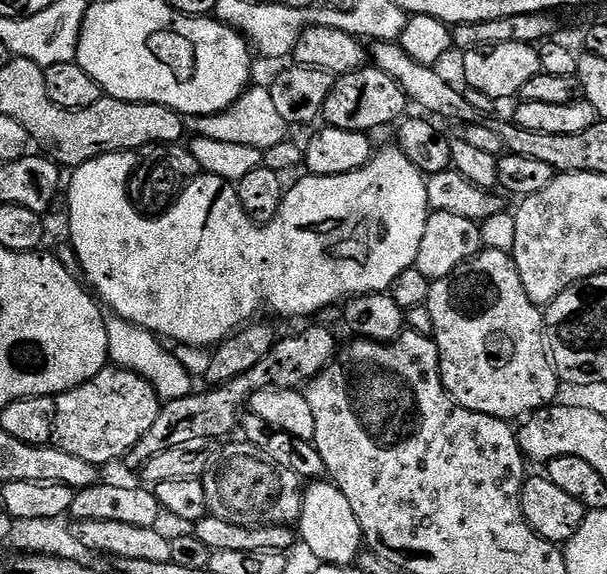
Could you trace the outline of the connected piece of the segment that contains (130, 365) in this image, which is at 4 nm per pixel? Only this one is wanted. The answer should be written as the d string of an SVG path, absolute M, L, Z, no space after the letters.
M105 310L103 315L108 334L110 363L113 366L144 377L152 385L161 402L179 400L180 397L186 397L193 392L189 368L180 365L177 356L166 350L166 345L157 336L143 327L124 321L112 310Z

